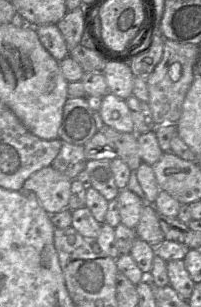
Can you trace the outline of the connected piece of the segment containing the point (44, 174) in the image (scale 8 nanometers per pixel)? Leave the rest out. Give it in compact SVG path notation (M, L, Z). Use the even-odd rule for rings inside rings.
M52 166L32 174L23 184L22 192L34 196L51 216L68 209L72 179Z

